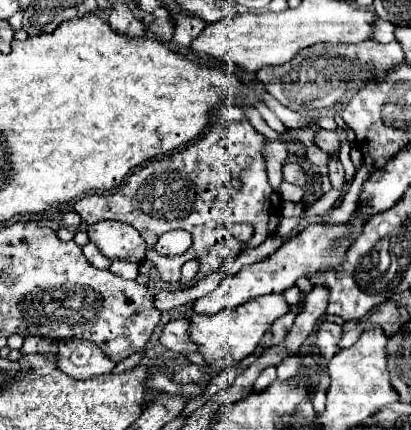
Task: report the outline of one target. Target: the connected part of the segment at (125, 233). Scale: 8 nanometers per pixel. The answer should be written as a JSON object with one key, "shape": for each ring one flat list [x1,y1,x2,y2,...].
{"shape":[[101,220,87,230,89,240,97,244,99,252,109,260,127,260,127,262,143,262,145,258,145,240,141,234,117,220]]}

